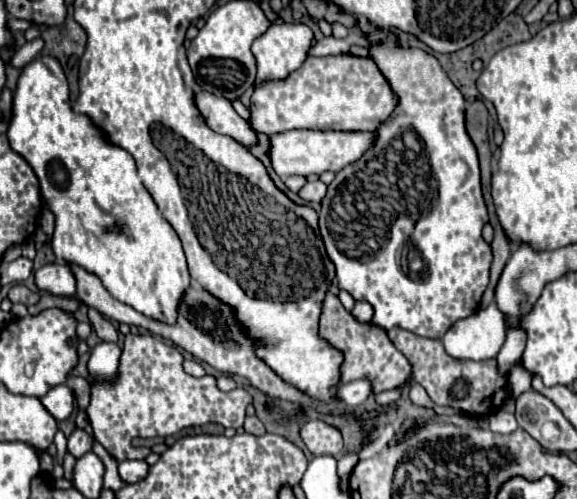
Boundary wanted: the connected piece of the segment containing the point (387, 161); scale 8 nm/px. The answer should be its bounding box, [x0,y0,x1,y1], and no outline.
[319,18,491,338]

